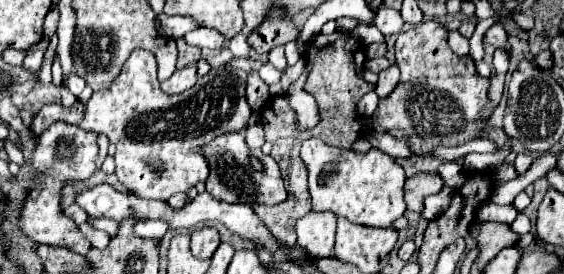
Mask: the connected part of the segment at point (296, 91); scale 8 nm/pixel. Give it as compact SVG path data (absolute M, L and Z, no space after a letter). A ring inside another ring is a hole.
M306 72L286 90L286 96L288 96L290 106L292 106L292 110L296 112L298 120L310 120L310 116L312 116L312 126L316 126L316 124L320 122L318 104L316 104L316 100L314 100L308 92L302 90L304 80L306 80Z

